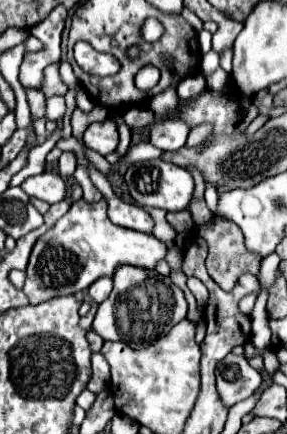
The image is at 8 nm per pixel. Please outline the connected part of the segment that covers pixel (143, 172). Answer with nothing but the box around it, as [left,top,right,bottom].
[125,159,193,211]

